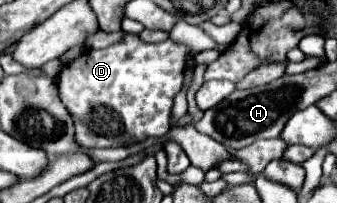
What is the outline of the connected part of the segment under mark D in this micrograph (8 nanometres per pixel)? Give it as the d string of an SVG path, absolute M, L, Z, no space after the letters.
M131 33L101 51L85 51L67 63L59 73L57 91L73 119L75 143L81 147L129 147L147 137L163 137L169 131L173 99L181 91L183 69L185 47L169 41L145 43Z

